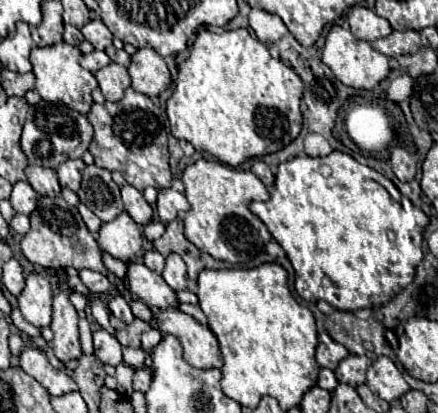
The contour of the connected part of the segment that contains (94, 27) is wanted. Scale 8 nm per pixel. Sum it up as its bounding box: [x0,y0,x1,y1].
[80,19,112,49]

